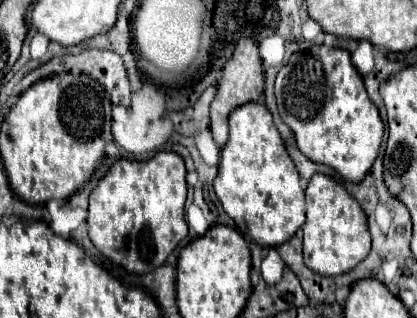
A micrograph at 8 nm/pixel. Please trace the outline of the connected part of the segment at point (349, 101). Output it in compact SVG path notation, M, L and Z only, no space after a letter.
M312 44L294 52L278 72L274 92L280 118L294 132L304 156L334 168L348 182L360 182L370 172L384 124L376 104L366 94L362 74L350 62L348 50Z

